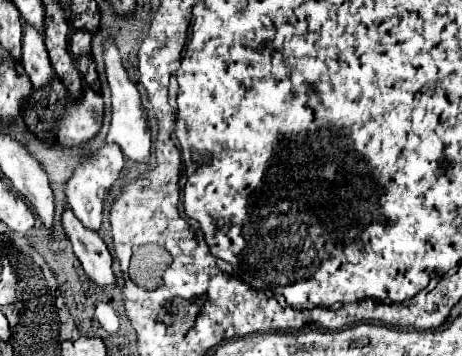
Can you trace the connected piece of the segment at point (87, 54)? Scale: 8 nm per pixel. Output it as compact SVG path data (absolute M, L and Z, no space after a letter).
M77 30L71 36L71 52L75 62L81 66L81 74L85 78L85 82L99 92L99 76L95 70L95 62L93 62L93 54L91 54L91 34L89 32L81 32Z

